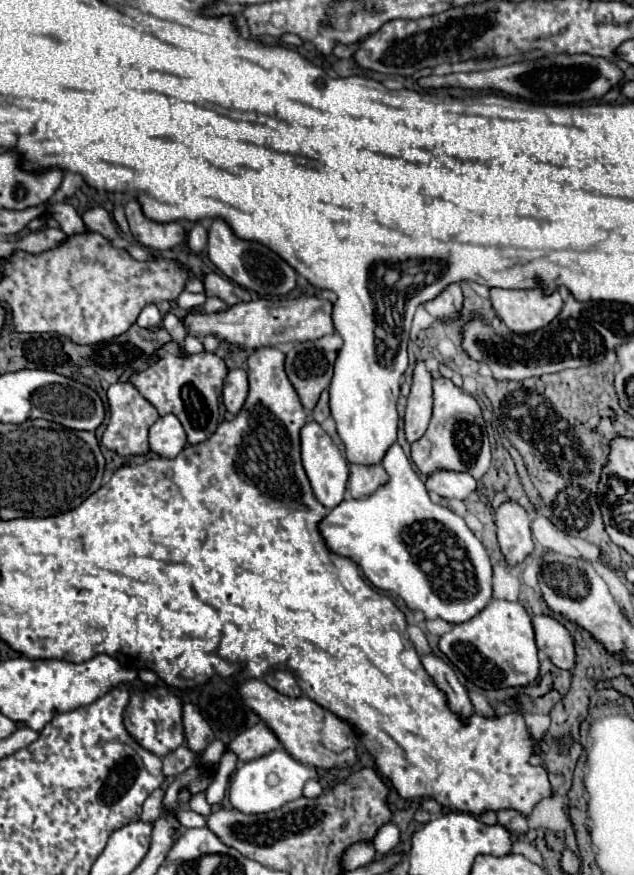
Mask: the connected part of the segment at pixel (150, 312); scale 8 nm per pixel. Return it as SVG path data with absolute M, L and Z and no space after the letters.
M155 304L145 306L145 308L141 310L139 318L137 318L137 324L139 324L141 328L149 328L149 326L155 326L155 324L159 324L159 322L161 322L161 314L159 314L159 310L157 310Z

